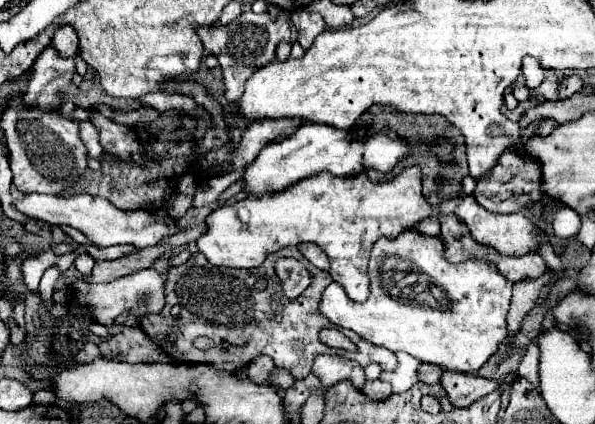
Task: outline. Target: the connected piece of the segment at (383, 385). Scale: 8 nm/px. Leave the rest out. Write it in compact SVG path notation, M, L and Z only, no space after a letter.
M377 379L377 381L367 381L363 387L363 393L369 395L371 399L379 401L379 399L387 399L393 391L391 391L391 383Z

